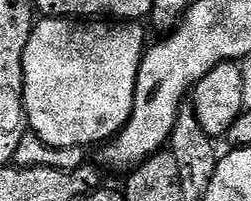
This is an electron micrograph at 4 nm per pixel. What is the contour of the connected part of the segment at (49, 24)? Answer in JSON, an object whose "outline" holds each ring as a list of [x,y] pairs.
{"outline":[[[43,18],[36,23],[31,30],[29,42],[25,46],[25,58],[23,59],[23,110],[30,131],[39,136],[41,142],[54,148],[64,148],[65,146],[87,148],[92,146],[91,144],[100,143],[99,145],[102,145],[104,142],[110,141],[126,126],[135,105],[137,74],[143,61],[145,45],[148,43],[147,36],[143,33],[143,26],[139,22],[88,22],[83,18]]]}

